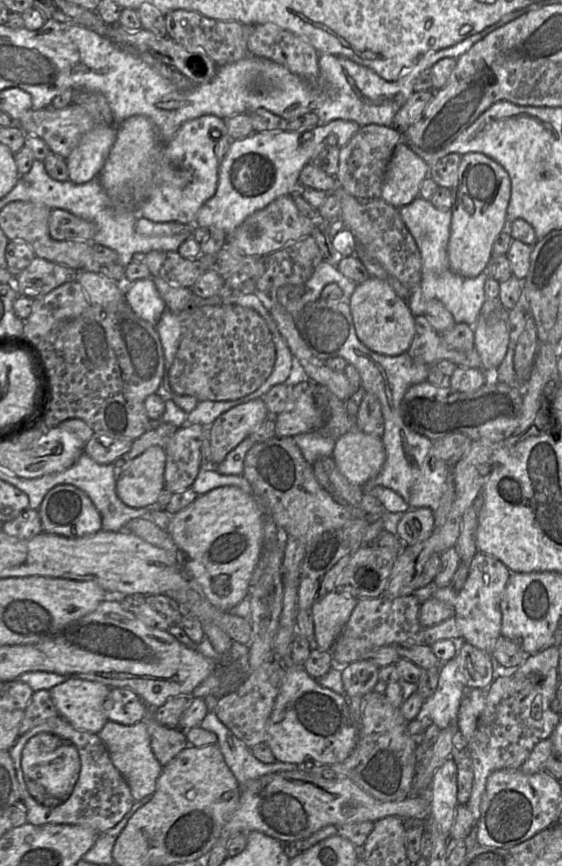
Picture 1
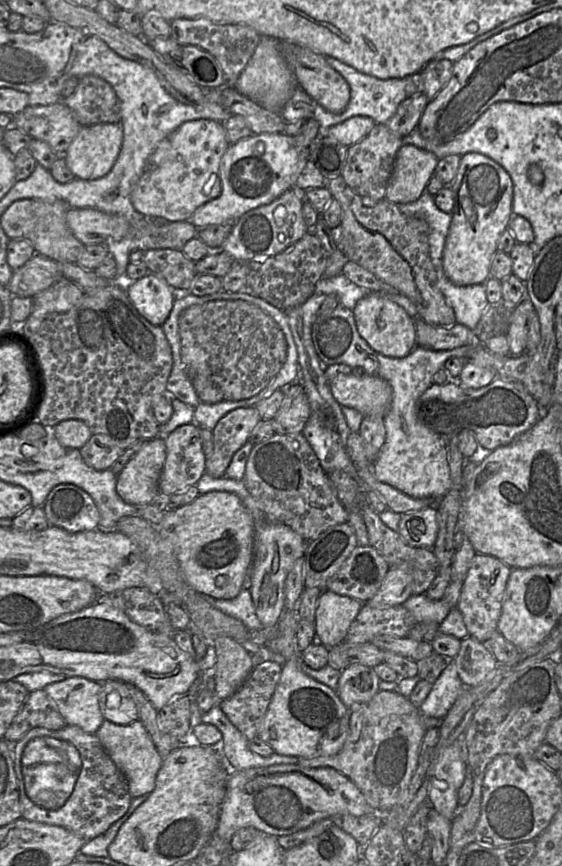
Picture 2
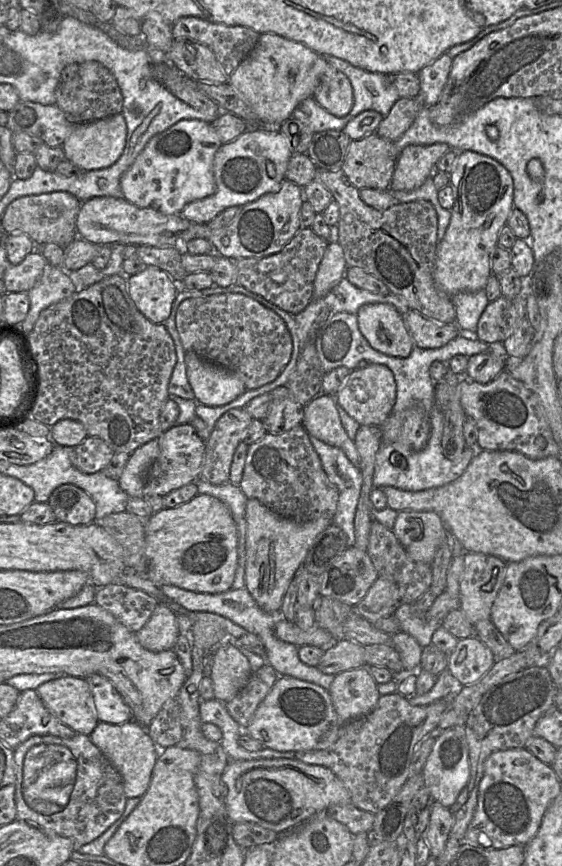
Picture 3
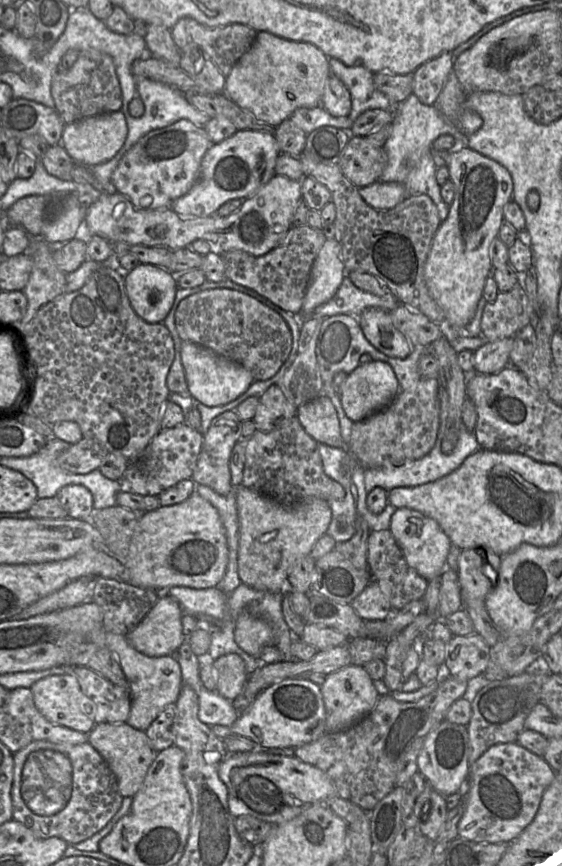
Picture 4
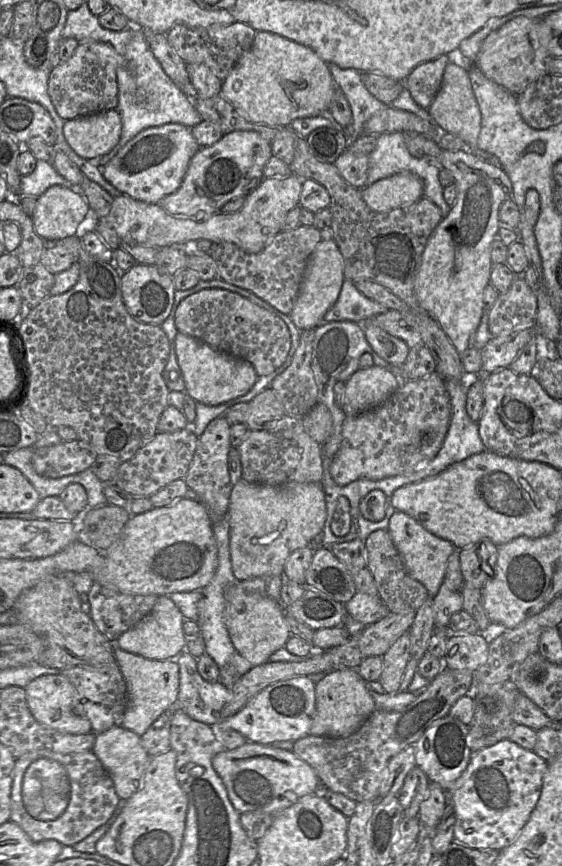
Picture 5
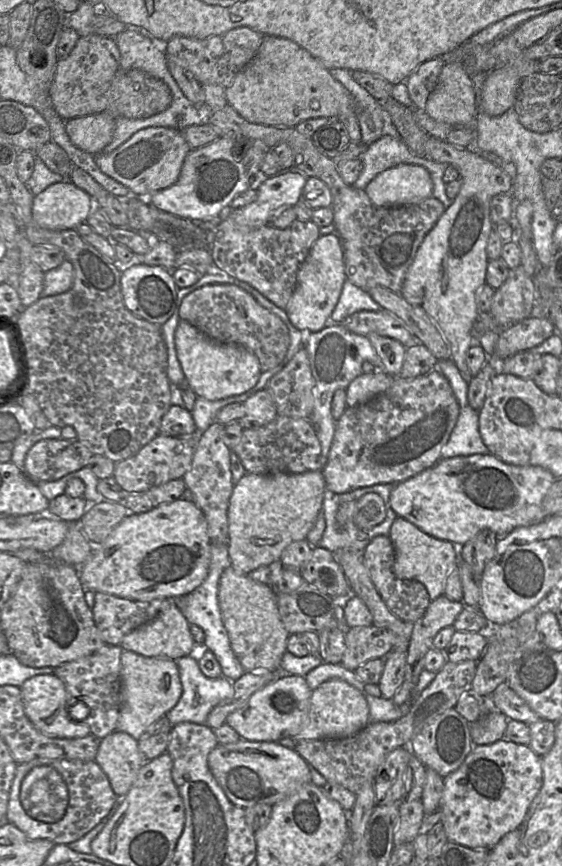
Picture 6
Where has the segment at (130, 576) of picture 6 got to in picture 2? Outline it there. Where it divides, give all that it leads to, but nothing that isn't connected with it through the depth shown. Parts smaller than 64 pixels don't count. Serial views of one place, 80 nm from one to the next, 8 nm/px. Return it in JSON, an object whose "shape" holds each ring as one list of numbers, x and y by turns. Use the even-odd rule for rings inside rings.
{"shape":[[226,491,200,493,189,504,175,509,165,509,157,530,161,537,172,545,186,581,197,592,215,599,232,599,243,587,249,588,255,523,252,513,236,494],[219,575,227,577,227,583,222,587,215,585,215,578]]}

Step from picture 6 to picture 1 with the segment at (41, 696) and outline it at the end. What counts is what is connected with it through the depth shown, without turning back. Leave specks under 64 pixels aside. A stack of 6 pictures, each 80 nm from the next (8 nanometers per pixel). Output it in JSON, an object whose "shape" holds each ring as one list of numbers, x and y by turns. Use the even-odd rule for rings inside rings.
{"shape":[[68,678,49,691,59,715,75,728,99,733,108,721,103,703,110,687,105,684,80,678]]}

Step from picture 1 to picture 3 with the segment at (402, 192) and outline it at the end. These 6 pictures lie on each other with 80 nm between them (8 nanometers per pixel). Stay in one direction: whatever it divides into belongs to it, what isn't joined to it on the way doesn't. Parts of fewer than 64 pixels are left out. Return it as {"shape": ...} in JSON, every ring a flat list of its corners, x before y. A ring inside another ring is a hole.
{"shape":[[445,143,405,147,398,156,389,190,410,191,419,188,429,176,433,176,436,163,449,150]]}

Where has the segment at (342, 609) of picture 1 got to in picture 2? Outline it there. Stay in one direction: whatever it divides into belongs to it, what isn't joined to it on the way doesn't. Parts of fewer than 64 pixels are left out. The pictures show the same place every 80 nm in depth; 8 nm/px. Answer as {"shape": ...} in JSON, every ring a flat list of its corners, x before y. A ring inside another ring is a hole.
{"shape":[[323,591,315,611,316,641,329,649,342,643,362,604,359,600]]}

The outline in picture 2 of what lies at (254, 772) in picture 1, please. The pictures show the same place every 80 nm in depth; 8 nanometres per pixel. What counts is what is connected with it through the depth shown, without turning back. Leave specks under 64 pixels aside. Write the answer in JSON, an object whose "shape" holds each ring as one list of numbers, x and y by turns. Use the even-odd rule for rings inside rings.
{"shape":[[218,703,209,711,202,713,200,721,215,725,222,733,219,751,226,765,232,771,298,763,298,758,295,756,274,753,271,756,263,757,252,752,249,748,249,740,231,723]]}

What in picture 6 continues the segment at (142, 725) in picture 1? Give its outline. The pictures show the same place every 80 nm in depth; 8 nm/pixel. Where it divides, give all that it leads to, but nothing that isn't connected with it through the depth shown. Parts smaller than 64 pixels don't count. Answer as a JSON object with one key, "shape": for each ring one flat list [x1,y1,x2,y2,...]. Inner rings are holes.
{"shape":[[121,731,102,738,95,761,107,775,114,793,124,797,133,786,145,763,138,740]]}

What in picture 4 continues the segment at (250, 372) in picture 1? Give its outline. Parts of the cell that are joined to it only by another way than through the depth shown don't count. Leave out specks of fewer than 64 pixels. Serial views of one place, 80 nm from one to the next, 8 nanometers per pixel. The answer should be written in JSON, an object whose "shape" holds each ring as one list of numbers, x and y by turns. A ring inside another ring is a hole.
{"shape":[[209,289,182,299,175,312,175,325,183,341,209,348,240,363,251,372,256,381,273,377,288,359,292,349,292,334,282,316,258,300,236,290]]}

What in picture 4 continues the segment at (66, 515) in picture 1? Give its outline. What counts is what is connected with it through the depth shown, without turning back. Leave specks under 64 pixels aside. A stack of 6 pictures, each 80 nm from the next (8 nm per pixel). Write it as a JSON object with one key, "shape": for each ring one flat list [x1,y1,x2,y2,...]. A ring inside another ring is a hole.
{"shape":[[67,485,62,487,55,496,68,517,77,520,90,520,93,511,93,496,90,491,82,485]]}

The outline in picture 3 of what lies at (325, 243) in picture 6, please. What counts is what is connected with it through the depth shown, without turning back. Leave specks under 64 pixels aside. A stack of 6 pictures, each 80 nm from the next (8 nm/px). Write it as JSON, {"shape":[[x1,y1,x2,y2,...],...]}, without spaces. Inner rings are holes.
{"shape":[[328,243,314,280,313,298,326,296,345,277,347,268,340,244]]}

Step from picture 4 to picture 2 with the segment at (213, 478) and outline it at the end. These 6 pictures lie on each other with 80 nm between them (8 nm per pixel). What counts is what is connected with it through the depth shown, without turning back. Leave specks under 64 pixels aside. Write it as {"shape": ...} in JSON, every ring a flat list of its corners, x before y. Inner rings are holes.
{"shape":[[254,406,235,408,222,416,214,428,213,451,205,460,205,472,212,477,225,476,233,454,244,445,261,420]]}

